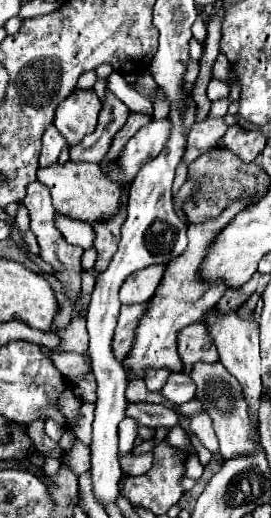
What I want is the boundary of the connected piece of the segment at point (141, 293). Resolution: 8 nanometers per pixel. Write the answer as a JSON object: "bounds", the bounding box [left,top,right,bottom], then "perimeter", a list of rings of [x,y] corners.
{"bounds":[119,265,165,305],"perimeter":[[[151,265],[147,269],[131,273],[123,281],[123,285],[119,289],[121,303],[131,305],[131,303],[145,303],[145,301],[149,301],[153,297],[153,293],[155,293],[155,287],[159,285],[163,273],[165,273],[165,265]]]}

